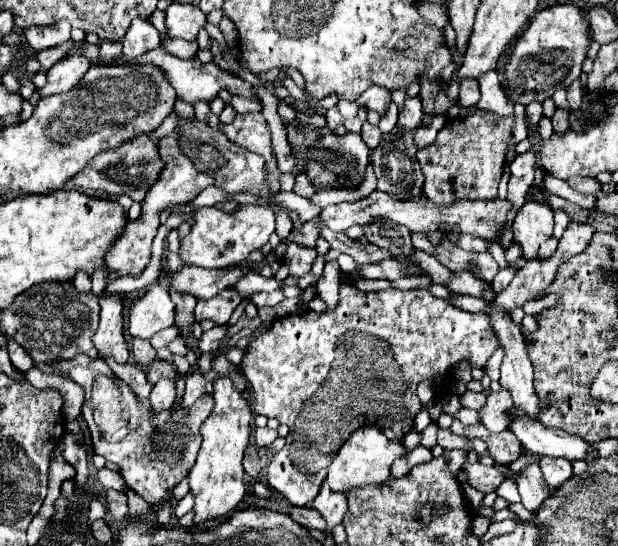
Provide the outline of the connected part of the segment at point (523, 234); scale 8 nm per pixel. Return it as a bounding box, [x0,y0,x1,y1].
[514,166,554,260]

